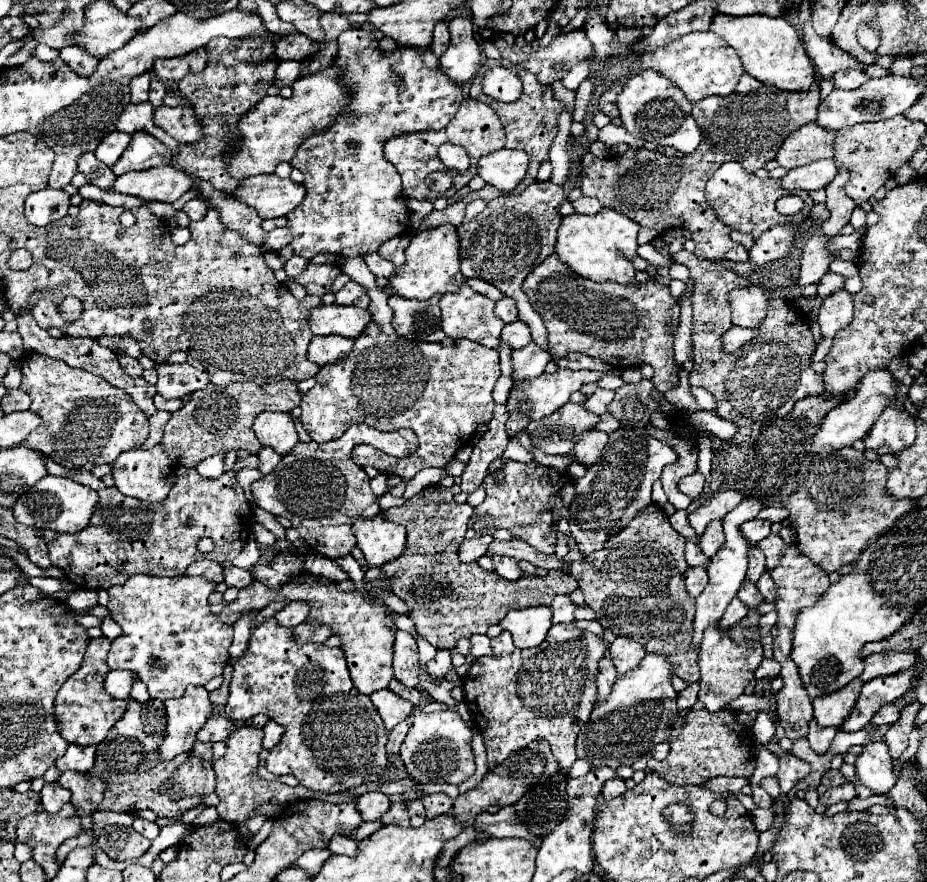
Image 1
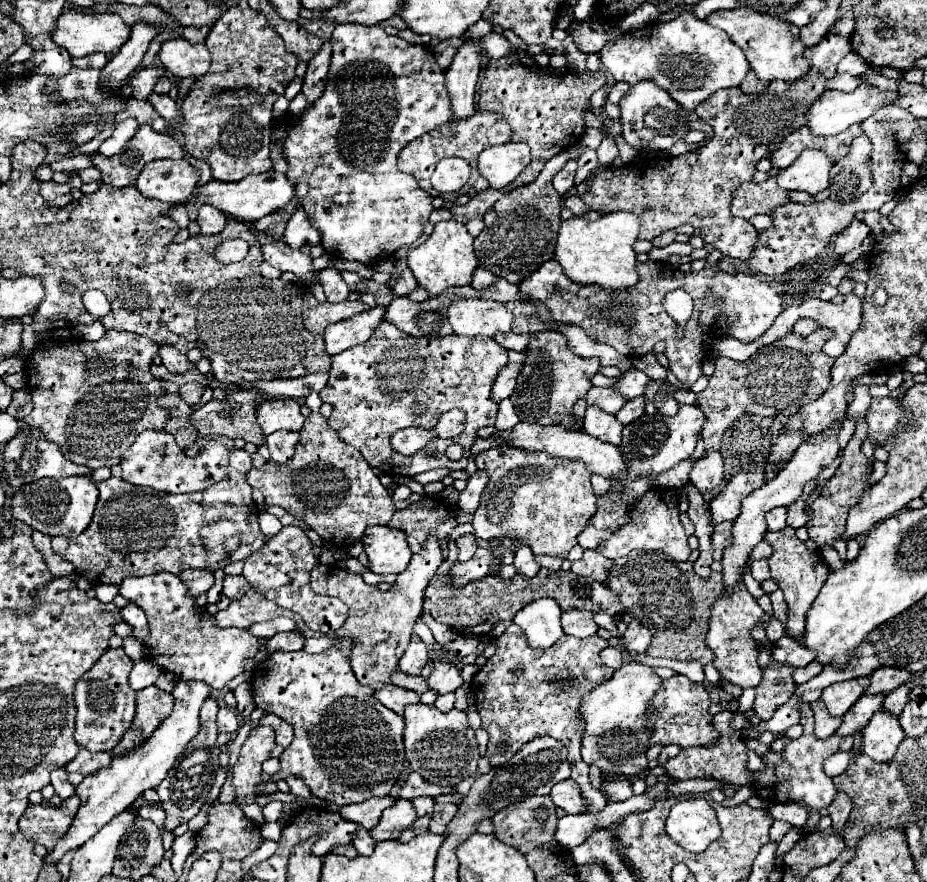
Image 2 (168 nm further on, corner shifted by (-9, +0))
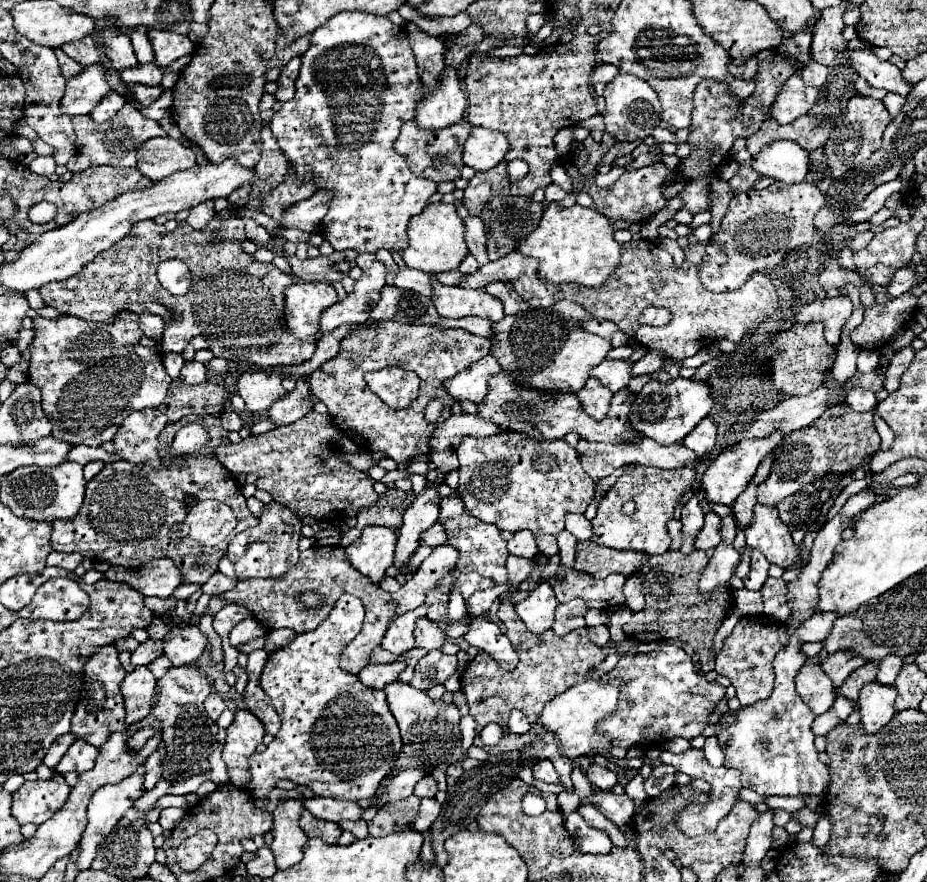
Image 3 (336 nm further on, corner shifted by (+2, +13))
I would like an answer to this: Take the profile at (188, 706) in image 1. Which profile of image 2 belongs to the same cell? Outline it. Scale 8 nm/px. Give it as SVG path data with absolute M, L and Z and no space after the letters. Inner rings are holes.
M178 682L176 684L176 688L172 690L172 696L174 696L172 714L164 720L164 724L160 724L160 728L152 734L152 738L144 742L138 750L126 756L114 758L110 768L100 768L100 772L90 774L80 782L80 786L76 788L76 796L80 798L78 814L70 830L66 832L66 836L56 842L54 850L44 858L44 862L56 864L68 850L78 848L88 838L92 838L104 824L108 824L108 820L112 820L112 816L118 816L120 812L124 812L124 808L130 808L132 802L136 802L144 790L156 788L164 780L164 776L172 770L178 756L184 752L190 740L200 732L202 728L200 706L204 704L206 698L210 698L210 694L212 694L212 688L208 688L208 684L204 682Z

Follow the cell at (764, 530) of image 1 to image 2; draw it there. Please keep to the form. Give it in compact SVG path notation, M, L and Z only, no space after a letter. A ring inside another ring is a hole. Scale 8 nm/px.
M774 508L766 514L766 524L770 532L778 532L786 526L786 508Z

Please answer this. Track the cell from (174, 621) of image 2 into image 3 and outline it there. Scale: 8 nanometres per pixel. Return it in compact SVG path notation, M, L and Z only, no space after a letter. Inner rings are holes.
M243 619L241 623L237 623L229 635L229 641L233 647L239 647L251 639L257 639L257 637L263 637L265 635L265 629L261 627L261 623L257 623L255 619Z

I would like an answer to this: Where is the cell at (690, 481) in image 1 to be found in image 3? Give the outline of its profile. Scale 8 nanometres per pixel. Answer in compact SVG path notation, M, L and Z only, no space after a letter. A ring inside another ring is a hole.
M705 417L705 419L685 437L683 445L689 447L689 449L693 449L693 451L703 459L703 457L707 457L707 455L713 451L713 447L715 447L715 437L717 437L717 427L715 427L715 423L713 423L709 417Z

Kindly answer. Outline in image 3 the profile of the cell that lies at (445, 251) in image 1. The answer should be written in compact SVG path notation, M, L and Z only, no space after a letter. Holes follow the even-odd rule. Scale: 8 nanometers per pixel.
M437 201L437 203L427 203L421 215L415 215L409 221L407 227L409 235L409 247L401 253L403 261L411 269L419 269L425 273L441 273L441 271L455 271L461 261L465 259L467 245L465 245L465 225L463 219L457 215L455 205Z

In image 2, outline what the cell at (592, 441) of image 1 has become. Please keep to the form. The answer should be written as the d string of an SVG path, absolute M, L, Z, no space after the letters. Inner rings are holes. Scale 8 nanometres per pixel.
M590 406L586 410L586 416L584 416L584 432L602 440L602 442L608 442L608 444L614 444L618 446L620 444L620 434L622 434L622 424L606 414L606 412L600 412L598 408Z

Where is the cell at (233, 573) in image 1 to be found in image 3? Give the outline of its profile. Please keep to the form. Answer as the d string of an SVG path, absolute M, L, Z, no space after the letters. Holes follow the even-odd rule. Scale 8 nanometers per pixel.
M217 571L217 573L213 573L213 577L211 577L201 589L203 589L203 593L207 593L207 595L221 595L221 593L233 589L235 585L237 585L235 579L229 579L229 577L225 577L223 573Z

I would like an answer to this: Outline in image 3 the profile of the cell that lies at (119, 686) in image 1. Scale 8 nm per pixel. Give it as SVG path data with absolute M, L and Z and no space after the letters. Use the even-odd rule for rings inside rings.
M145 641L137 647L137 651L131 655L133 665L149 665L151 661L155 661L157 657L163 655L163 641Z

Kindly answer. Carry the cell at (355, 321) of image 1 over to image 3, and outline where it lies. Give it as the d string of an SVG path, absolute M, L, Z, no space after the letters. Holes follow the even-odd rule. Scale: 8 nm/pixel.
M295 283L283 291L287 329L303 339L319 331L321 311L339 301L329 283Z

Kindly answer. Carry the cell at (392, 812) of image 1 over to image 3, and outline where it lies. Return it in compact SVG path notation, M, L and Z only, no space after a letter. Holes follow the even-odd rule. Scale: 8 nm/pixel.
M427 775L425 779L421 779L417 785L415 785L415 795L417 797L435 797L435 793L437 793L439 789L437 789L437 781L431 777L431 775Z

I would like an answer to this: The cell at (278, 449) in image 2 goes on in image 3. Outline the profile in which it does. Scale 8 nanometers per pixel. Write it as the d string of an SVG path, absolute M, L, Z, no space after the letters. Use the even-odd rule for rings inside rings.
M297 379L295 389L285 393L285 399L279 399L269 407L269 419L279 425L289 425L297 419L301 419L305 413L309 413L315 405L315 397L309 391L307 379Z

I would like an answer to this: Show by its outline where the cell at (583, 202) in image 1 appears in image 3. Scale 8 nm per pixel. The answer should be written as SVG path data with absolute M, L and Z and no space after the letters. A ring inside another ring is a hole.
M551 183L551 185L545 189L545 203L551 203L551 201L569 207L569 205L575 203L575 195L573 195L573 193L565 193L559 185Z

